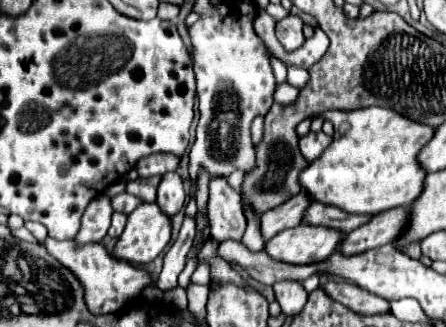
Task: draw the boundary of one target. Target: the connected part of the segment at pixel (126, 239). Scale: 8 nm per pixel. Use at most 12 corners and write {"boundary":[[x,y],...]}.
{"boundary":[[144,202],[112,256],[148,264],[170,242],[170,220]]}

